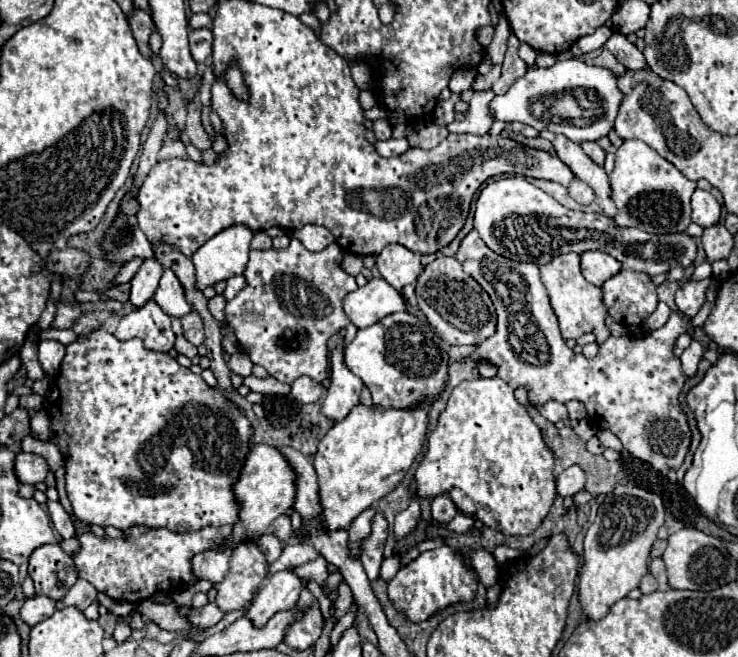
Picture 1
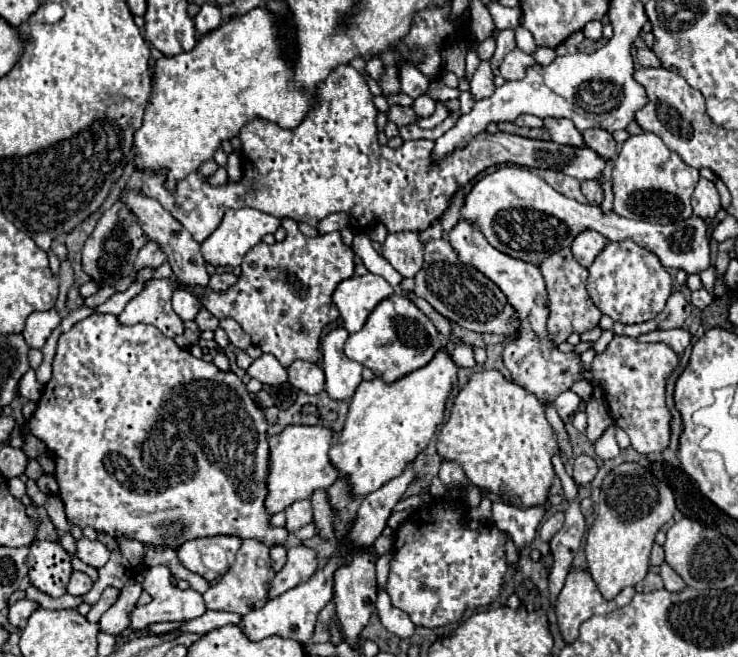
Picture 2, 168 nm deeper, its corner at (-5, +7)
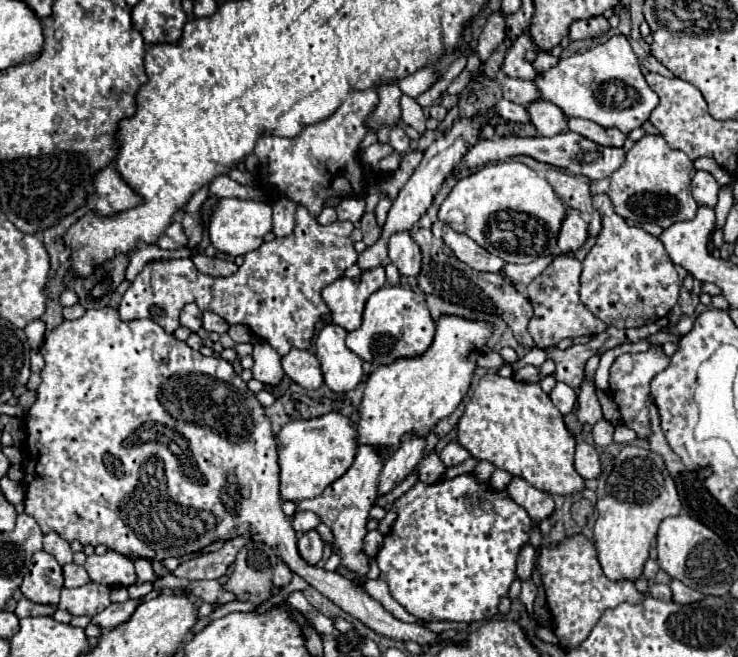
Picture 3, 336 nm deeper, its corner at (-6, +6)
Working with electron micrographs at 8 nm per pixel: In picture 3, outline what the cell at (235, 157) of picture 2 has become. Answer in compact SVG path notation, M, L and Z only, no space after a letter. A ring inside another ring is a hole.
M220 198L220 202L214 206L210 226L208 226L210 242L216 246L216 250L226 252L230 256L244 256L250 250L256 250L264 242L264 234L270 230L272 230L270 204L240 200L240 198Z

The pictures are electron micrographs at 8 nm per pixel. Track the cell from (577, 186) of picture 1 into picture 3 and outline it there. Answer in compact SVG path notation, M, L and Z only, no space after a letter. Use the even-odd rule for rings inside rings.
M596 194L592 198L592 202L594 202L594 210L598 210L602 216L602 230L596 238L596 244L582 260L582 274L580 274L580 300L582 300L582 304L596 318L600 318L608 326L616 326L616 328L638 328L638 326L658 322L678 302L678 292L682 286L670 256L666 254L660 238L644 232L638 226L628 226L626 220L614 212L614 206L606 194Z

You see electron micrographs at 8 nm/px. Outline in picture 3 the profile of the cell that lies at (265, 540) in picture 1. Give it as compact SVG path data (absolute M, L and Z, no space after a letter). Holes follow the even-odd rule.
M280 562L274 570L274 586L282 588L282 586L290 584L290 580L292 580L292 570L284 562Z

